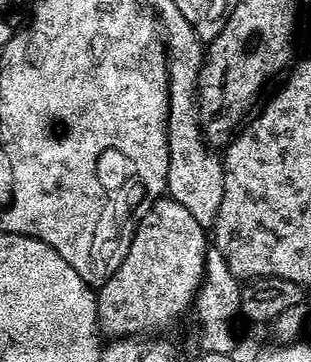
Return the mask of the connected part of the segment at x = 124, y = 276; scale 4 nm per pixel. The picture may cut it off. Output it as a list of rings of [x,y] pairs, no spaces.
[[[162,196],[150,206],[133,233],[131,248],[123,264],[96,291],[99,326],[109,336],[153,336],[169,326],[185,309],[194,305],[197,291],[205,281],[207,230],[174,198]]]

